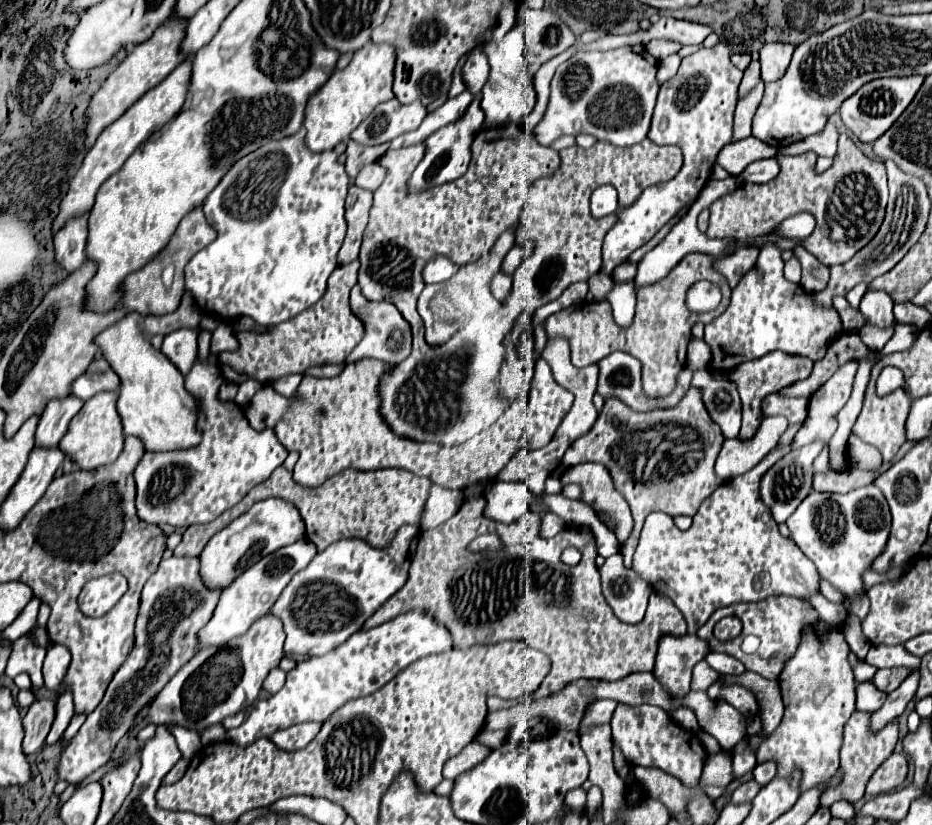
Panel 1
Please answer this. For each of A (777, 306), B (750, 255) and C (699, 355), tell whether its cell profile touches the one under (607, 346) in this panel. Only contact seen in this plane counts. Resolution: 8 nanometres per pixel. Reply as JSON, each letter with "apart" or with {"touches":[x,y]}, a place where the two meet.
{"A":{"touches":[723,311]},"B":{"touches":[722,274]},"C":{"touches":[686,351]}}

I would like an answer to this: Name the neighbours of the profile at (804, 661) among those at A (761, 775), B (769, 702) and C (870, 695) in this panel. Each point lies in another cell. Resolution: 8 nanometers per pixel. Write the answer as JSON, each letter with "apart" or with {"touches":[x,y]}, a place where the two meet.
{"A":{"touches":[774,761]},"B":{"touches":[783,706]},"C":{"touches":[855,696]}}

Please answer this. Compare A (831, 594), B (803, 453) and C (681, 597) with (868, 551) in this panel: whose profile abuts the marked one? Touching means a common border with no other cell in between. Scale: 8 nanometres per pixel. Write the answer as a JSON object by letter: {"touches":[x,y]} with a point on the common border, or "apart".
{"A":{"touches":[835,587]},"B":{"touches":[798,506]},"C":{"touches":[805,556]}}

